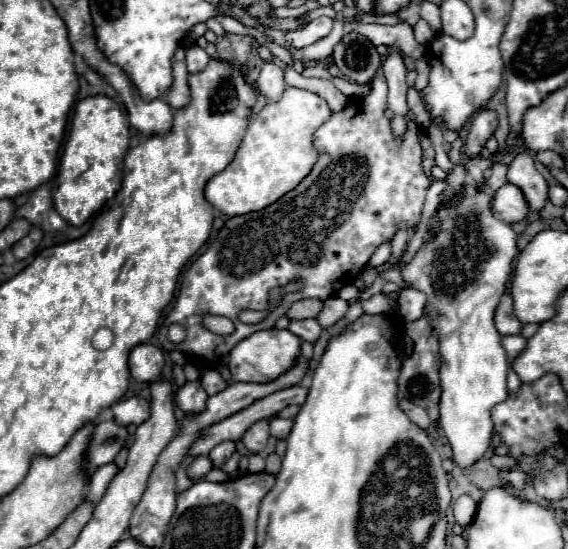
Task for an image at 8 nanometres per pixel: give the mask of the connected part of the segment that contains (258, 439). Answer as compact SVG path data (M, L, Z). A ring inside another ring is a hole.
M257 421L247 429L247 433L243 435L241 441L251 453L259 453L267 445L267 439L269 439L269 423L267 421Z

